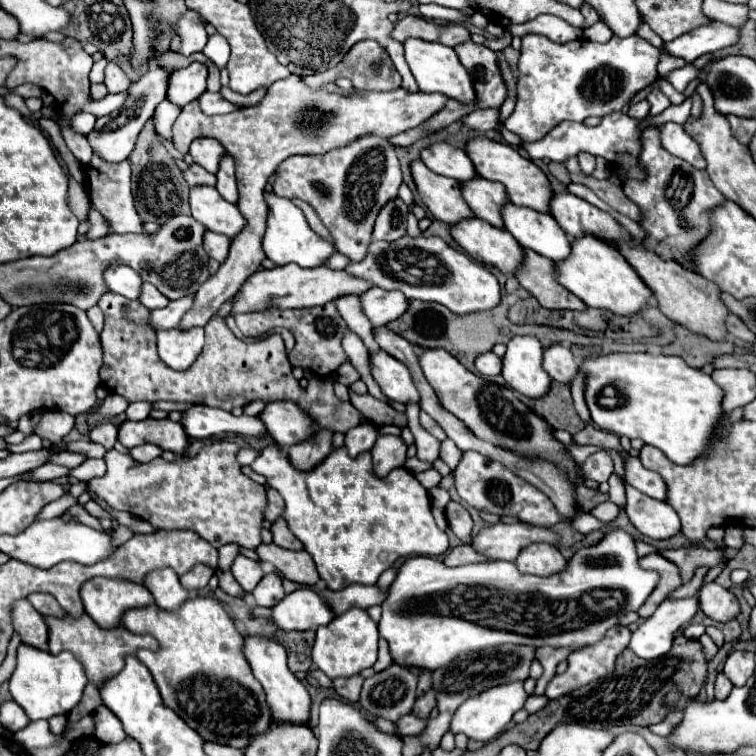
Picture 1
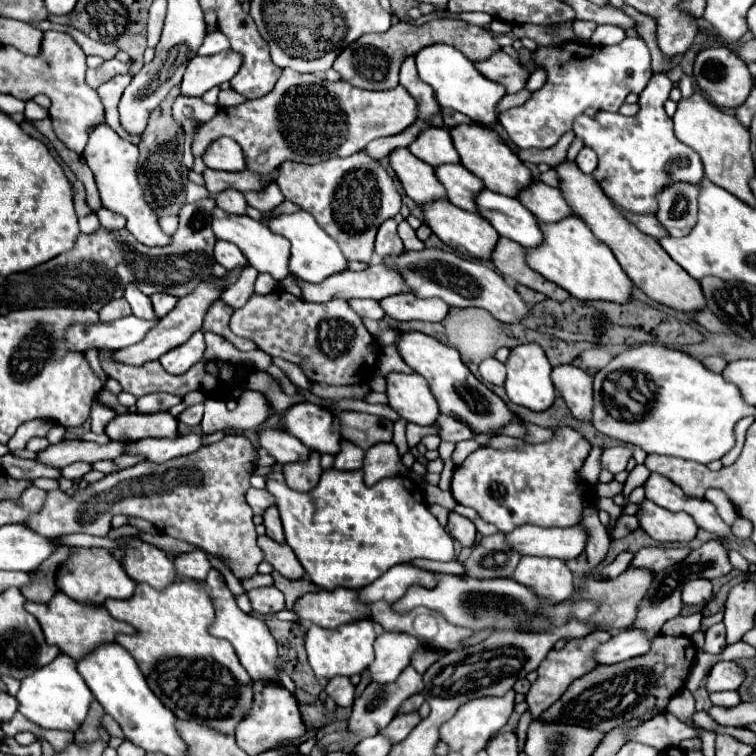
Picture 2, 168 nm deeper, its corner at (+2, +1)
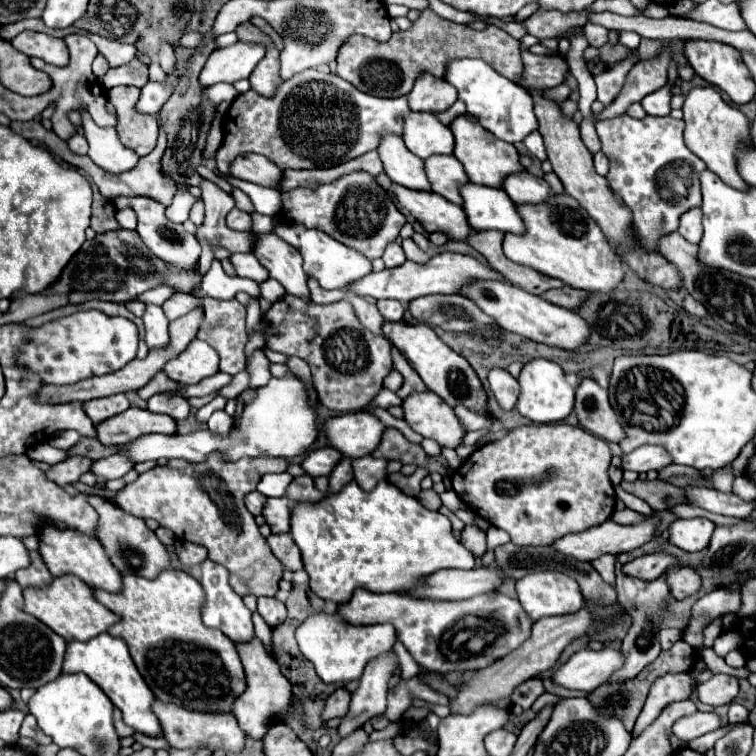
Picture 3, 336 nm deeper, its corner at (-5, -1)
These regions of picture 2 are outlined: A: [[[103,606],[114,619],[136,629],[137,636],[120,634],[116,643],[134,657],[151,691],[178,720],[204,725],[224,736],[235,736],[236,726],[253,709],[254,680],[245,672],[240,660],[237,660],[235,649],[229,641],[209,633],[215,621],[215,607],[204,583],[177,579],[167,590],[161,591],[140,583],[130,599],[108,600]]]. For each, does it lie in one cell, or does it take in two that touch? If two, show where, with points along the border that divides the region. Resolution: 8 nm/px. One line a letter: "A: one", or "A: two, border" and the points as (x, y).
A: one

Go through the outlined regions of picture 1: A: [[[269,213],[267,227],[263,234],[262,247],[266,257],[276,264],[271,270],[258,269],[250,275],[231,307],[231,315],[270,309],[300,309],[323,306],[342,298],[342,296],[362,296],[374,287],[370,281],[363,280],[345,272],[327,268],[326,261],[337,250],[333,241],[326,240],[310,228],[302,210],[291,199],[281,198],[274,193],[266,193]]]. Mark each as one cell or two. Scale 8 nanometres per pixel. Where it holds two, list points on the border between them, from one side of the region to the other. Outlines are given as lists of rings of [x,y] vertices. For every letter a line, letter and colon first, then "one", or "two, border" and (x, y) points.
A: two, border (322, 265), (301, 267), (291, 262), (276, 266)

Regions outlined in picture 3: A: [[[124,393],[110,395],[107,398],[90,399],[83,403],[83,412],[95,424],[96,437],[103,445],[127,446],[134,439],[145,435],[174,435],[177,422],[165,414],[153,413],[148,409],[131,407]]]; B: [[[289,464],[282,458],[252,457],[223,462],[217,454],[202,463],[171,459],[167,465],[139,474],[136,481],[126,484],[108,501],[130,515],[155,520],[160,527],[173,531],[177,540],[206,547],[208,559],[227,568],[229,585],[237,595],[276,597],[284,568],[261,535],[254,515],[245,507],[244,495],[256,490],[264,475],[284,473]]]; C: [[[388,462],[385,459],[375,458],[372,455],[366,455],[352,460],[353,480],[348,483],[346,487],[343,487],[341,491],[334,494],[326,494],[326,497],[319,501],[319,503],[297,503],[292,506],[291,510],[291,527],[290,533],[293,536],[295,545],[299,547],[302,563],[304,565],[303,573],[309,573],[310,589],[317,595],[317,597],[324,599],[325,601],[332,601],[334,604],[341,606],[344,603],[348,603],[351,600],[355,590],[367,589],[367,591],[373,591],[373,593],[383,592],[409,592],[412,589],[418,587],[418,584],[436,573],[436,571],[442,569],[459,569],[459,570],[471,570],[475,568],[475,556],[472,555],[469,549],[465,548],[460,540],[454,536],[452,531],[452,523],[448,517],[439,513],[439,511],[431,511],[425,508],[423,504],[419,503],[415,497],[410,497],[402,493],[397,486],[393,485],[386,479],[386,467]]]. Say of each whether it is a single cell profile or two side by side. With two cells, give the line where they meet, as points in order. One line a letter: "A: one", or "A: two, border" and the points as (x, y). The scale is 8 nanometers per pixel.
A: two, border (130, 406), (112, 416), (95, 424)
B: one
C: two, border (386, 479), (382, 479), (372, 489), (367, 491), (362, 490), (353, 482)

